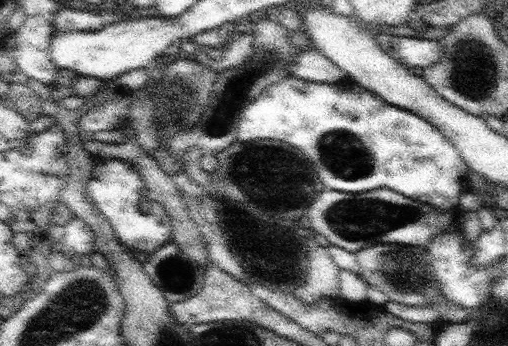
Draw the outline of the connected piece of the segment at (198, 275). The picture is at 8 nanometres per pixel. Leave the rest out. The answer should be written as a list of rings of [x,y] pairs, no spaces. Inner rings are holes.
[[[175,241],[165,243],[142,264],[171,303],[181,303],[204,287],[204,268]]]

